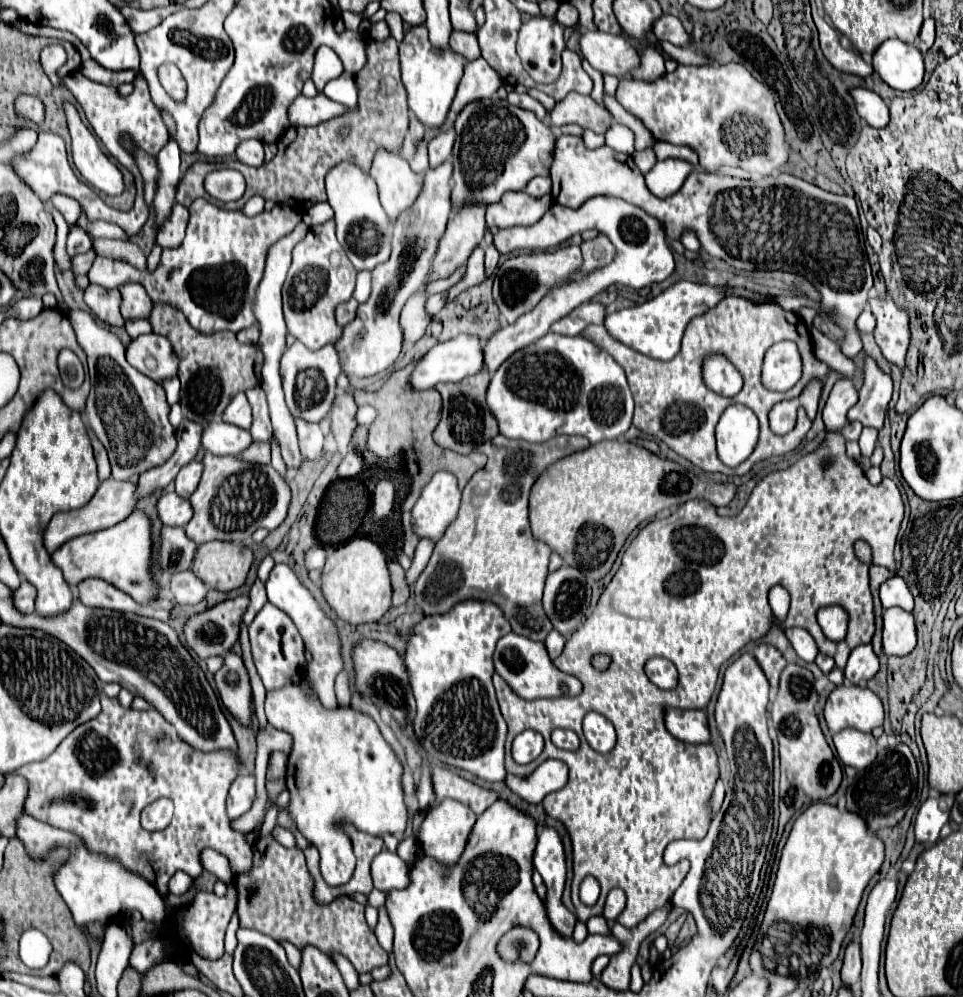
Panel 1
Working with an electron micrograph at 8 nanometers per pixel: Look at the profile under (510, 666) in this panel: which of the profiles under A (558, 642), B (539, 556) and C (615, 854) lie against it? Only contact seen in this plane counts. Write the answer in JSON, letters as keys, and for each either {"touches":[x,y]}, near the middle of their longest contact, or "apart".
{"A":{"touches":[548,652]},"B":{"touches":[527,637]},"C":{"touches":[544,698]}}

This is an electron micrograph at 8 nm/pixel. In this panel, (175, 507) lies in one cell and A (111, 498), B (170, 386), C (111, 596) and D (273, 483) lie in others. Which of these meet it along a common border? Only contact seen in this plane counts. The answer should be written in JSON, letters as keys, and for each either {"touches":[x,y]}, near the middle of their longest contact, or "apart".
{"A":"apart","B":"apart","C":"apart","D":{"touches":[192,512]}}

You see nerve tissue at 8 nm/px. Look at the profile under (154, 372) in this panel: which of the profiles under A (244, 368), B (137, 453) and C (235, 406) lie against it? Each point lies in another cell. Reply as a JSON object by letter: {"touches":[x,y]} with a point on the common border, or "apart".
{"A":{"touches":[172,348]},"B":{"touches":[138,369]},"C":"apart"}

